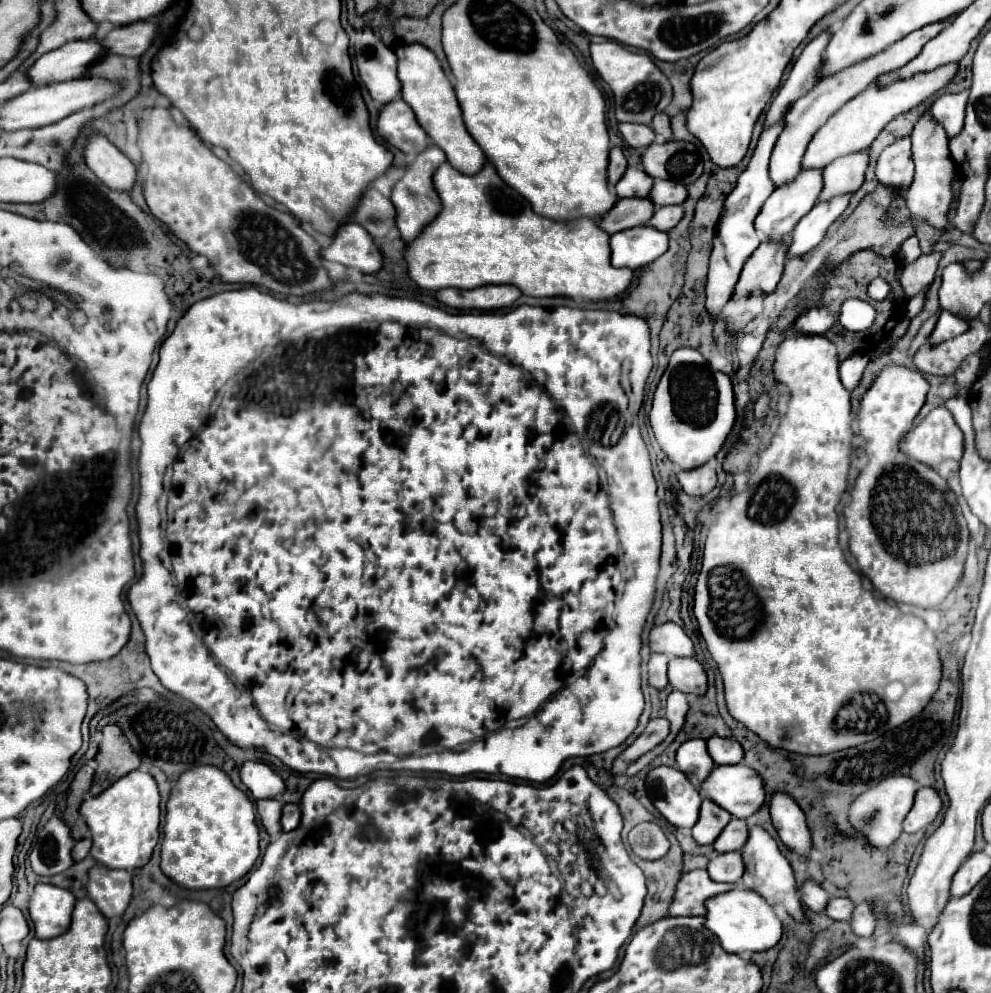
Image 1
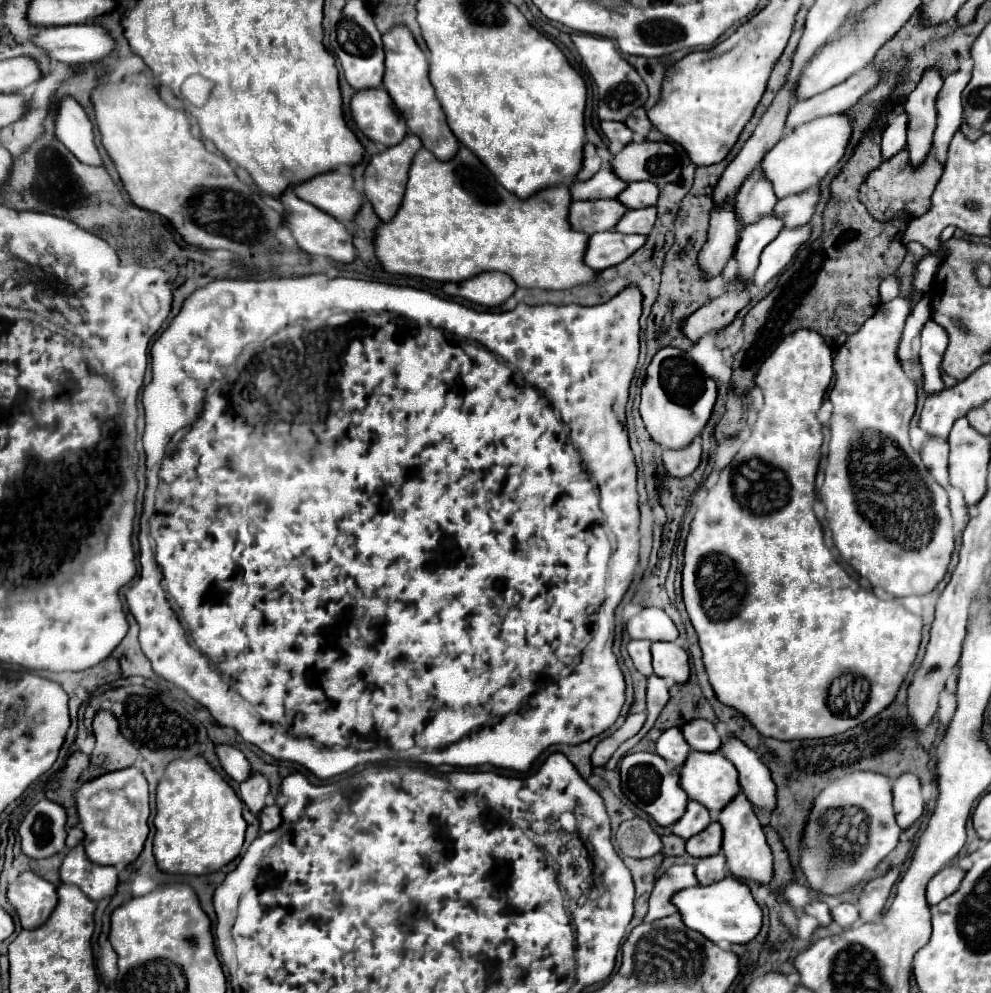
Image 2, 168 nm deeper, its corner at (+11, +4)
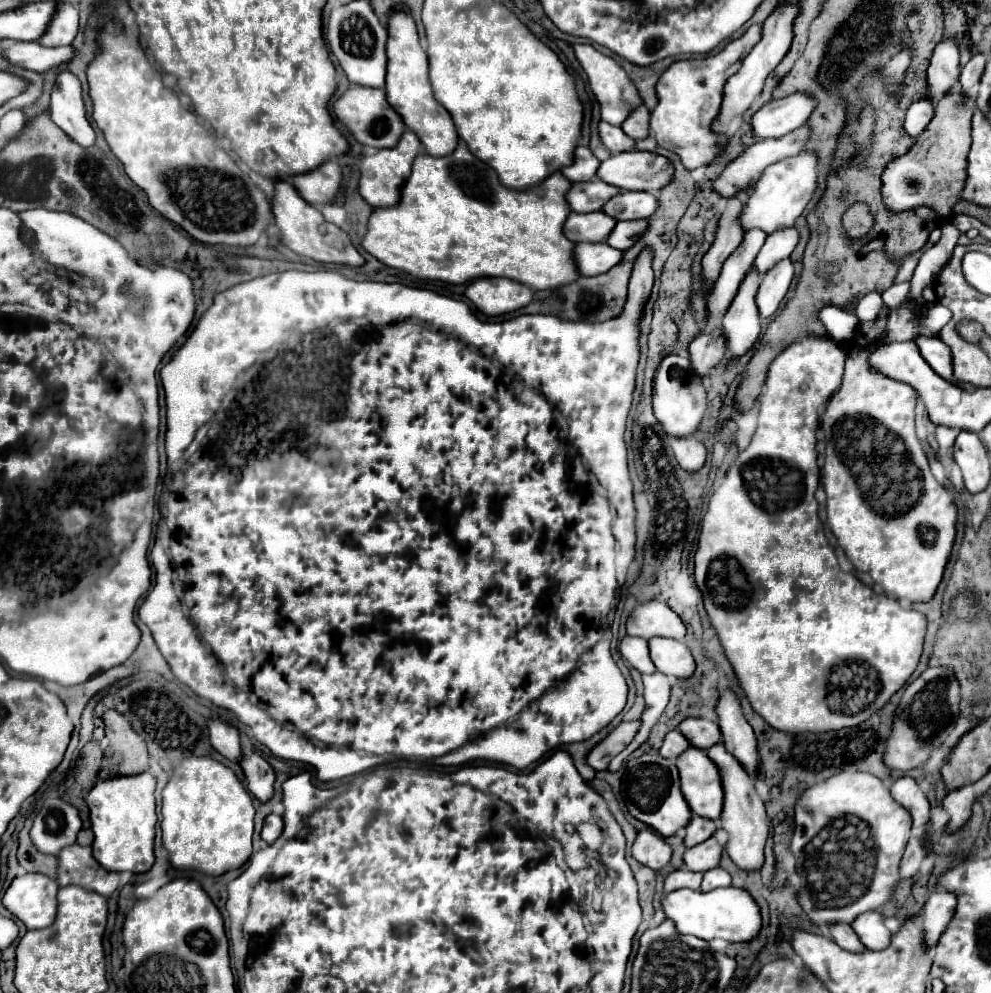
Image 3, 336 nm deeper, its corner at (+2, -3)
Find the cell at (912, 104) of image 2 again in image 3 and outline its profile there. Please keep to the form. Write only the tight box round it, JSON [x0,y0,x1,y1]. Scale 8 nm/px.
[929,35,959,99]

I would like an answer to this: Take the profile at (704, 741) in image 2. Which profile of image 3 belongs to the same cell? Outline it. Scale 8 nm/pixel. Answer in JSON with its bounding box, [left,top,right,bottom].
[677,717,721,749]

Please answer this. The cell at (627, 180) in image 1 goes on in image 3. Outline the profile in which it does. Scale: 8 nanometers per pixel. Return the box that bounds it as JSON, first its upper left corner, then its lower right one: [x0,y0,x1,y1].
[567,179,621,213]

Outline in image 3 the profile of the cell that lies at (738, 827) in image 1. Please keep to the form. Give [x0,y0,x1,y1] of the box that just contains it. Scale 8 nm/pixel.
[683,837,723,873]

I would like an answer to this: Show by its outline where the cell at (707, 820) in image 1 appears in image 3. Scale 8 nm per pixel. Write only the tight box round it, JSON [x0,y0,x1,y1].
[685,815,717,847]

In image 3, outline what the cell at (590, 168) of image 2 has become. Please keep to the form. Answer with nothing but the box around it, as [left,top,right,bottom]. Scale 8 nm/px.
[561,145,599,183]

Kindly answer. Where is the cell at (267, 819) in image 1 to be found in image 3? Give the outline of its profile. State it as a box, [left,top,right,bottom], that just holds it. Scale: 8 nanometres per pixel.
[239,751,275,803]

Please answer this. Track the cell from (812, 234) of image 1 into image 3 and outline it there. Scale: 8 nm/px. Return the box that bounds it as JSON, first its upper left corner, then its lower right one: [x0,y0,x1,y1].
[755,259,793,319]

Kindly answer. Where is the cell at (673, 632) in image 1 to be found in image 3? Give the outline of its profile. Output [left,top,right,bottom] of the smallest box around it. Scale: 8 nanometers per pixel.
[627,599,685,639]

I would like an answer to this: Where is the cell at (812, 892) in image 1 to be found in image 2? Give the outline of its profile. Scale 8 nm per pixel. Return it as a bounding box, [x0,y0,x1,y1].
[804,902,832,926]

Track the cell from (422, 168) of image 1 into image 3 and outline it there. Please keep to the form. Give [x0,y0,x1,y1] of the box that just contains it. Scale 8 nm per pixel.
[359,129,421,207]

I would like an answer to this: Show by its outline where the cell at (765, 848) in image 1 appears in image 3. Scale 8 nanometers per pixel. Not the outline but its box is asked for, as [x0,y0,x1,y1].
[707,741,769,871]

